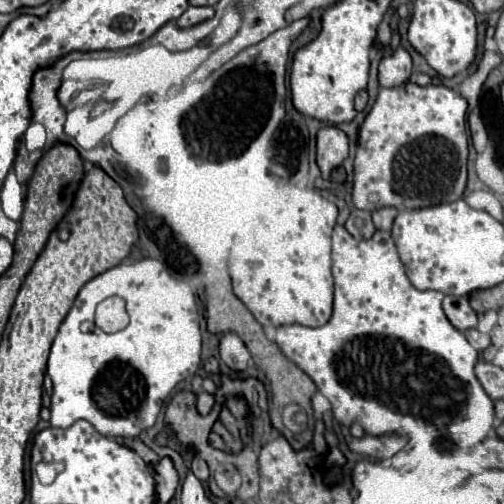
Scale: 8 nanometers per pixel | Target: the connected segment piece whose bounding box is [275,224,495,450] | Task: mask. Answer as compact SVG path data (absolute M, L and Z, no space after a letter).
M335 226L333 230L333 279L334 279L334 295L333 295L333 316L331 320L325 324L325 326L319 326L319 328L307 328L307 326L301 326L301 324L291 324L291 326L279 326L277 328L277 346L281 348L281 352L293 362L297 364L305 374L311 376L311 380L317 384L319 392L333 404L333 416L337 418L339 424L343 426L351 426L353 422L361 424L361 428L367 432L367 434L373 434L373 436L385 436L385 434L409 434L409 438L415 442L415 440L423 440L423 442L429 442L433 444L435 448L459 448L459 450L469 450L473 448L475 444L479 444L483 438L487 438L491 426L493 426L493 400L487 396L487 392L483 390L483 386L479 384L477 376L475 376L475 364L479 360L479 352L467 342L465 334L455 330L451 326L451 322L447 322L447 316L443 314L443 308L441 308L441 300L443 300L443 294L441 292L435 292L435 290L417 290L407 274L405 274L405 268L399 260L399 254L397 254L397 248L395 248L395 242L391 238L389 232L383 232L383 230L377 230L369 240L355 240L343 226Z

